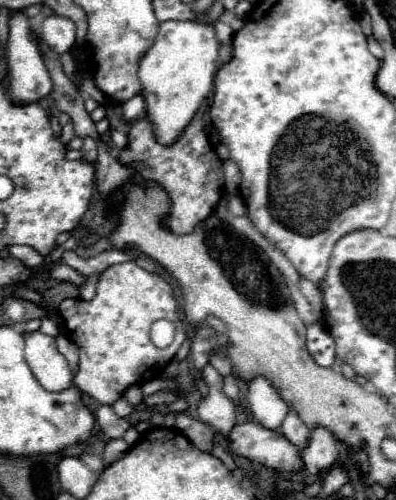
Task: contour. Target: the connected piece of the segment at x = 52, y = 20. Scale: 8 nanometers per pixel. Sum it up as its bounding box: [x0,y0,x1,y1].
[41,16,75,52]

